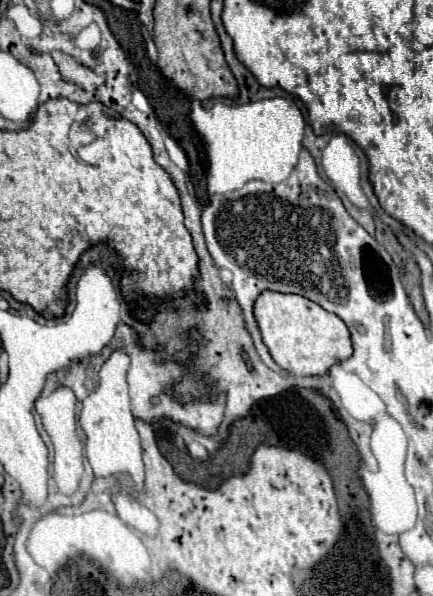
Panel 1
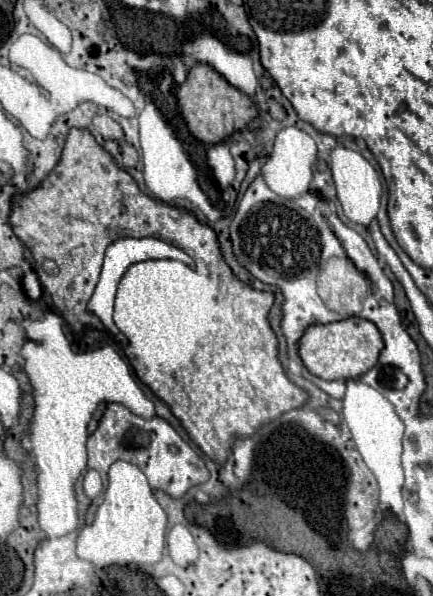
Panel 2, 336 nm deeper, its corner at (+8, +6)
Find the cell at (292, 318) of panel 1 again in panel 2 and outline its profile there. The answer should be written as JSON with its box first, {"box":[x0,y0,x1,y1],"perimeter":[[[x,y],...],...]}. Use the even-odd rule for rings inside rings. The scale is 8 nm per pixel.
{"box":[301,317,383,379],"perimeter":[[[349,317],[329,325],[311,325],[301,337],[301,359],[305,367],[321,379],[357,379],[377,365],[383,349],[383,337],[379,329],[361,317]]]}

